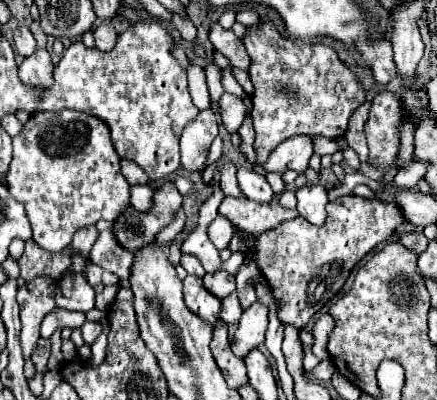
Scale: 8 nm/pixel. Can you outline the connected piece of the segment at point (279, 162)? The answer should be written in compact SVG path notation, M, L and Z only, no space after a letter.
M293 136L285 142L281 142L265 160L263 168L267 172L285 172L295 170L303 174L307 170L307 162L313 154L313 142L307 136Z

